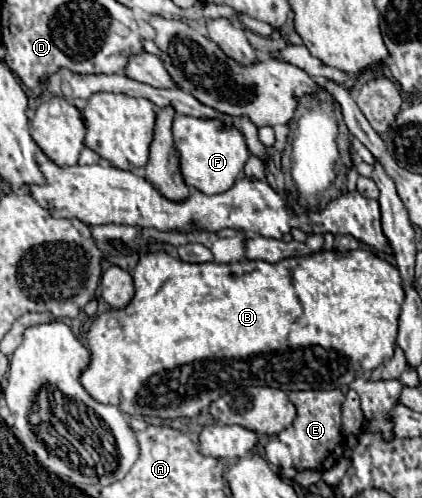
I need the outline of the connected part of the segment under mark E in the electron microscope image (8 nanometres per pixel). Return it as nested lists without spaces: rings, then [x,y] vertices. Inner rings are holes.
[[[305,390],[305,392],[291,392],[289,400],[297,408],[295,422],[279,432],[277,436],[271,436],[271,440],[265,446],[267,460],[273,466],[293,466],[297,470],[329,470],[343,454],[343,434],[341,434],[341,404],[345,400],[341,390]]]

